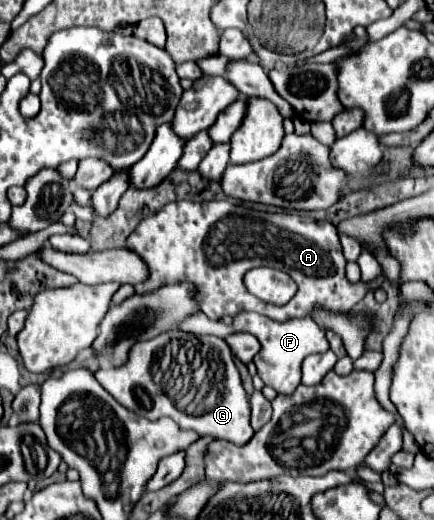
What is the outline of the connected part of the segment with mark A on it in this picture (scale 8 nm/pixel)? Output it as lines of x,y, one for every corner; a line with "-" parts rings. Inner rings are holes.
170,202
154,216
144,218
128,238
128,248
140,254
150,268
148,282
136,284
138,294
154,292
166,284
190,282
196,288
196,304
210,318
236,316
242,310
264,314
272,320
290,320
308,316
314,306
332,312
350,312
370,290
382,286
384,278
378,276
370,282
348,282
346,260
342,254
336,226
328,220
312,220
298,214
270,214
246,210
232,202
-
242,264
270,264
272,268
286,270
298,284
296,296
284,304
264,304
242,288

